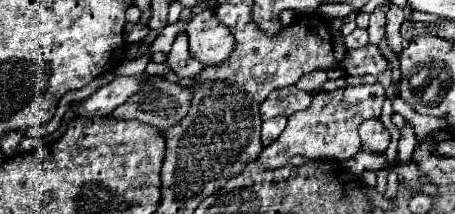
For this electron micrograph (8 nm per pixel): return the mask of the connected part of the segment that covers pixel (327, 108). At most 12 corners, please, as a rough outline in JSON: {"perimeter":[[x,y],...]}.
{"perimeter":[[380,83],[314,95],[262,149],[266,171],[290,157],[350,159],[358,125],[382,113]]}

